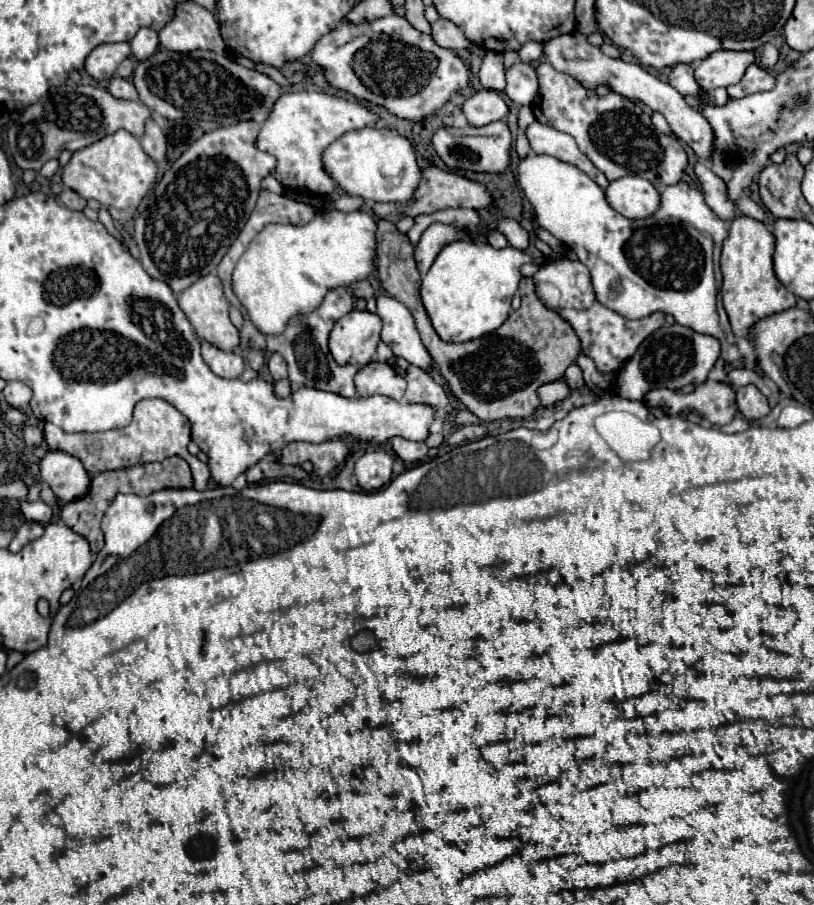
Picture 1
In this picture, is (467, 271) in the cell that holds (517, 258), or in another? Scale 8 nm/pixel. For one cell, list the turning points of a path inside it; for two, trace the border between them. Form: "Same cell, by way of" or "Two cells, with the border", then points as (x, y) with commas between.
Same cell, by way of (492, 263)

